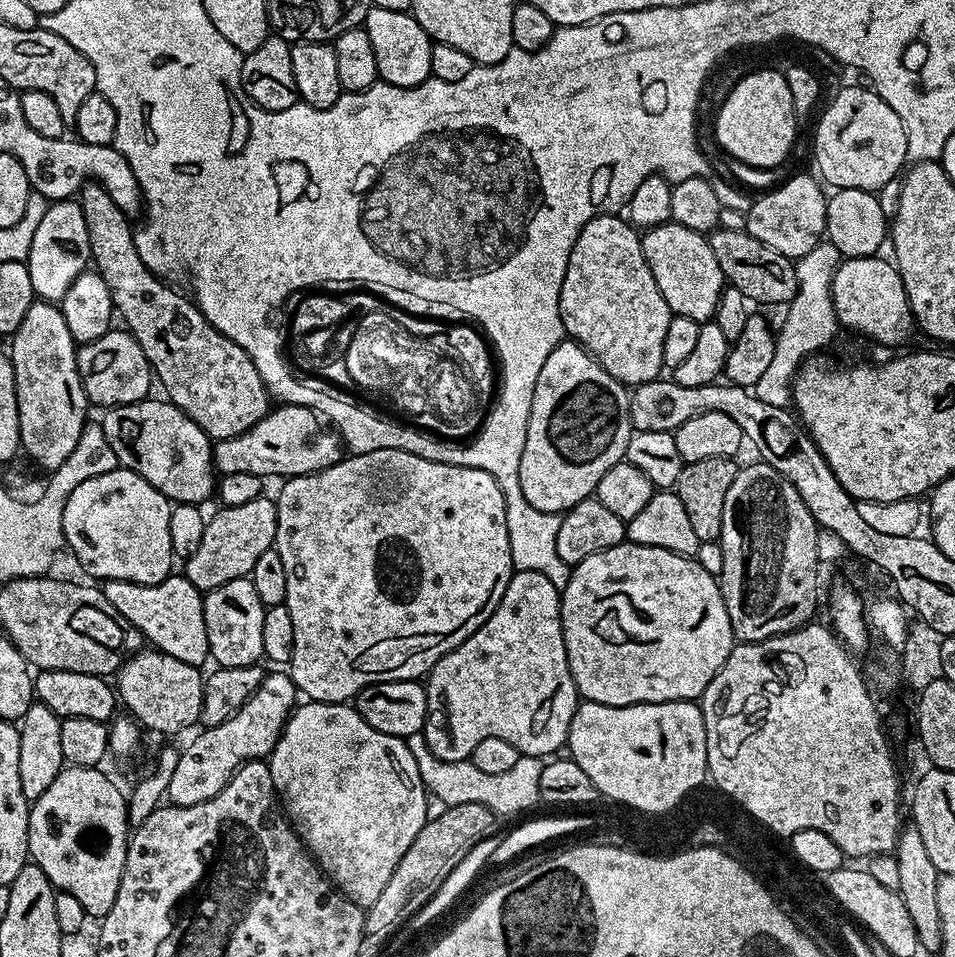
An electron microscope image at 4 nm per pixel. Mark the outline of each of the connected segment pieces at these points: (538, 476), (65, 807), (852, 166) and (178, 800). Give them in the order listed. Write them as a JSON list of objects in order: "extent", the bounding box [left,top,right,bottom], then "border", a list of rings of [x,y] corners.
[{"extent":[520,338,634,512],"border":[[[565,338],[557,348],[550,350],[550,358],[546,358],[534,386],[534,402],[530,402],[530,422],[520,463],[522,494],[526,494],[526,502],[530,502],[534,510],[567,512],[578,502],[589,499],[602,474],[625,459],[634,431],[630,422],[629,395],[629,389],[606,374],[604,367],[575,340]]]},{"extent":[28,768,130,918],"border":[[[100,768],[60,769],[46,794],[28,809],[28,854],[53,888],[74,894],[89,917],[102,918],[118,898],[130,829],[125,793]]]},{"extent":[815,88,909,193],"border":[[[840,88],[837,93],[816,124],[815,171],[829,189],[849,188],[879,193],[885,186],[893,183],[909,163],[906,130],[902,126],[902,118],[898,118],[898,114],[894,114],[894,110],[890,110],[887,102],[874,90]]]},{"extent":[166,670,298,808],"border":[[[272,670],[264,680],[246,698],[242,710],[234,714],[222,726],[204,728],[197,731],[192,741],[182,748],[178,758],[178,766],[174,766],[174,774],[170,777],[170,786],[166,797],[169,805],[185,808],[198,806],[214,794],[218,794],[230,782],[230,778],[243,764],[249,760],[264,760],[271,757],[276,749],[278,738],[283,734],[288,717],[297,707],[298,689],[291,675],[284,670]]]}]

